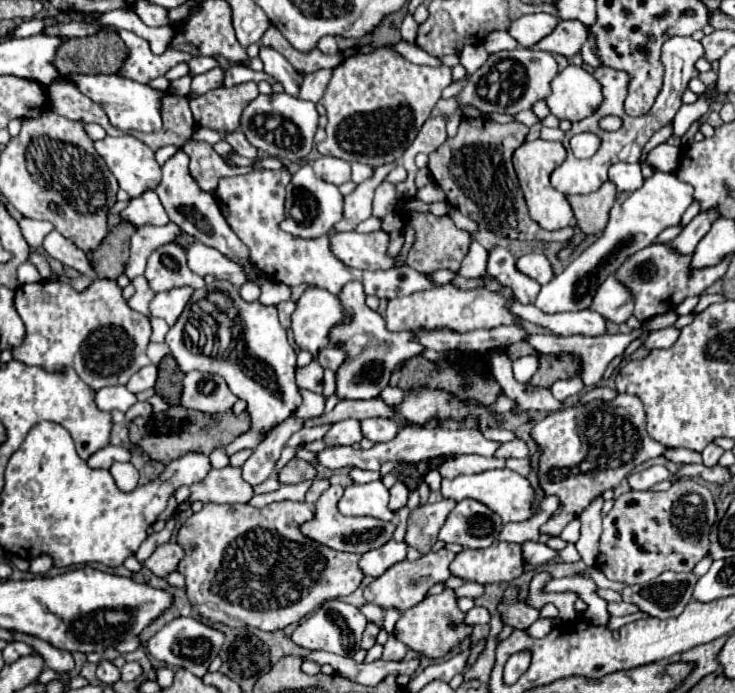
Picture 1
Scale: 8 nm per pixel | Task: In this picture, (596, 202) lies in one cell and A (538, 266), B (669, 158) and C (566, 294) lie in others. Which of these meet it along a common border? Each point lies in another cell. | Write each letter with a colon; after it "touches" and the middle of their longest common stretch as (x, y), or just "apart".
A: apart
B: apart
C: touches (608, 216)

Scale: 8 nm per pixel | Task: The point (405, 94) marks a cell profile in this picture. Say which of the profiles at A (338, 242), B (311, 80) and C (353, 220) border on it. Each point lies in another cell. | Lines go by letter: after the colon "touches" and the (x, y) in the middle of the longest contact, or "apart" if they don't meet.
A: apart
B: touches (329, 80)
C: touches (385, 164)

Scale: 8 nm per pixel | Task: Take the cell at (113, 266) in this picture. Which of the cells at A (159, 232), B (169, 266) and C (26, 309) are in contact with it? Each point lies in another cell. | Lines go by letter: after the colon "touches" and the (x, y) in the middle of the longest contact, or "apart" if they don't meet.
A: touches (128, 249)
B: apart
C: touches (105, 278)

